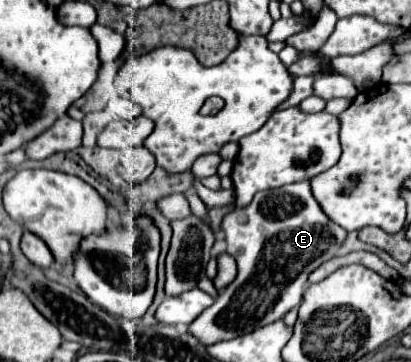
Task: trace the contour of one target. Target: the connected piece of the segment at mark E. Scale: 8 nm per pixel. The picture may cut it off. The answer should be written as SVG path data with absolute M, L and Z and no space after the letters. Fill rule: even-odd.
M296 182L288 184L276 190L264 190L254 196L254 200L244 208L234 208L222 218L222 232L224 240L228 244L226 252L236 260L238 264L238 276L236 280L218 294L216 302L196 318L196 322L190 324L190 332L200 338L206 346L212 346L222 340L232 340L240 334L248 334L256 328L262 328L266 324L272 324L280 318L284 318L286 312L290 312L294 306L300 304L304 286L308 280L308 274L316 270L322 262L336 256L340 242L344 240L346 230L334 224L318 206L318 202L312 196L310 182Z

